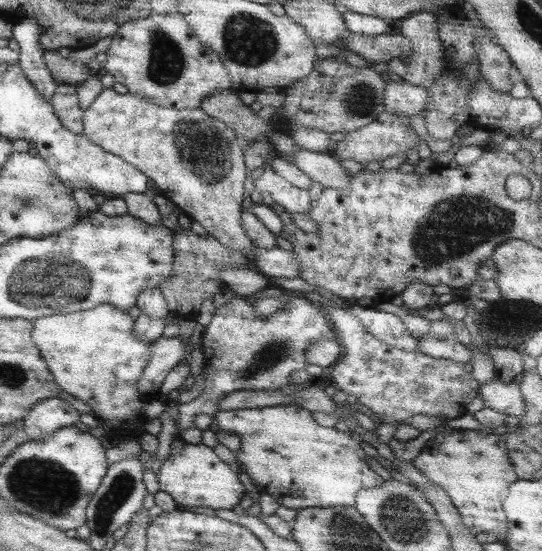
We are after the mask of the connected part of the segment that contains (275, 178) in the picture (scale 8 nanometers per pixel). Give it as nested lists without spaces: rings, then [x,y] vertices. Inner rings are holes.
[[[270,161],[263,165],[261,177],[254,181],[254,191],[262,194],[269,193],[274,203],[284,207],[284,211],[290,215],[308,214],[312,208],[312,199],[307,190],[301,190],[290,185],[285,179],[270,166]]]

